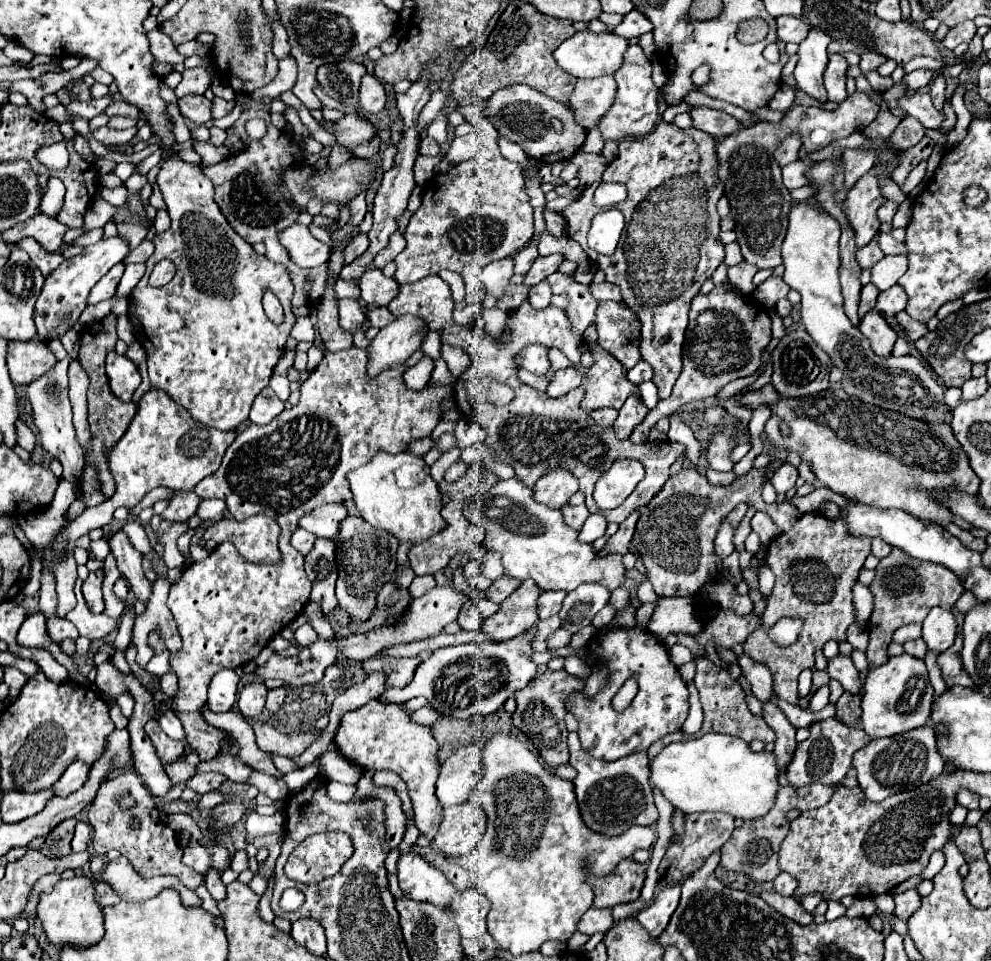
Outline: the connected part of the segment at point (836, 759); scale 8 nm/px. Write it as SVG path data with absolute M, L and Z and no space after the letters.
M836 717L812 723L810 737L806 741L798 743L794 759L788 765L788 771L786 771L788 783L796 789L804 787L804 785L812 785L816 781L822 785L828 785L828 787L838 785L846 777L846 773L852 765L852 755L858 749L862 749L868 741L870 741L870 737L860 727L848 727L842 721L838 721Z

